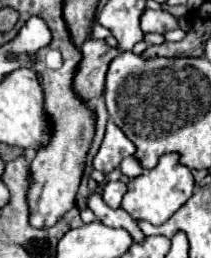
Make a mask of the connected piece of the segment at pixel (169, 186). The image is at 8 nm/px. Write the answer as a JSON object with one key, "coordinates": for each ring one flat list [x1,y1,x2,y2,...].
{"coordinates":[[163,155,155,169,149,169,143,175,129,181,121,207,135,219,145,219,153,225,161,225,193,195,193,187,195,183,191,171,185,165,181,165,175,155]]}

